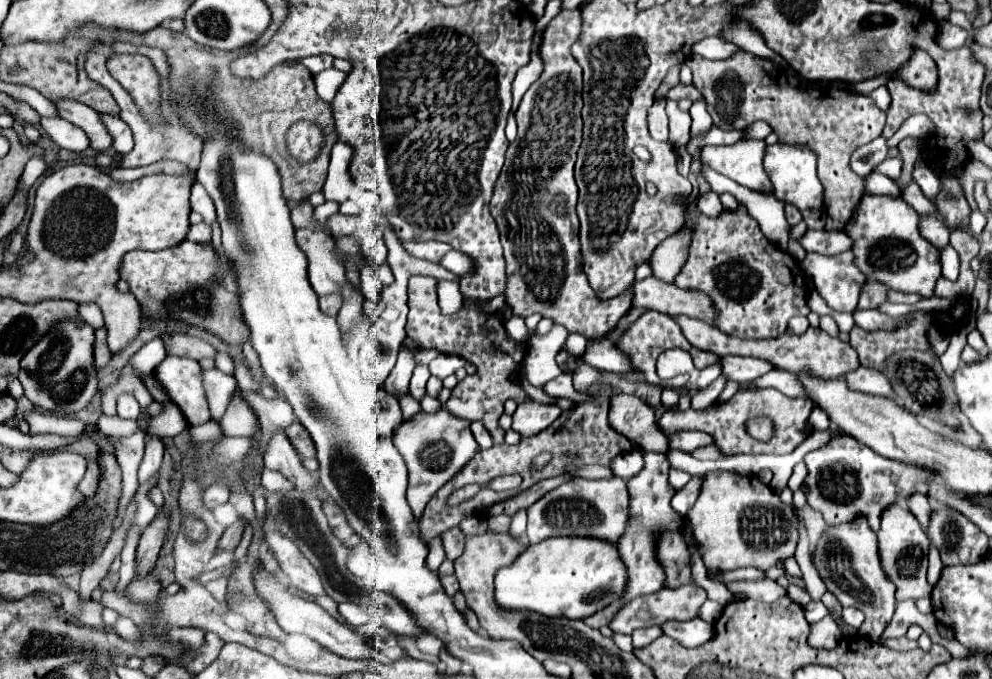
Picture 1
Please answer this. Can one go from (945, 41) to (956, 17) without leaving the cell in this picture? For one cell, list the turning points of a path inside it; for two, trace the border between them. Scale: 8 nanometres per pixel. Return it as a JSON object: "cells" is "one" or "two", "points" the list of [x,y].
{"cells":"two","points":[[946,22],[959,26],[960,28],[963,28],[964,30],[967,30],[969,32]]}

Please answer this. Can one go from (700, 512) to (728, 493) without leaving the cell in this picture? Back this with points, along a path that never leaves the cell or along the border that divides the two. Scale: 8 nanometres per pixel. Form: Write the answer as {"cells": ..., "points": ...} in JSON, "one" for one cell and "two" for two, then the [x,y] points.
{"cells":"one","points":[[716,506]]}

